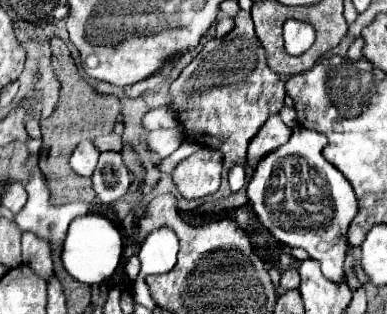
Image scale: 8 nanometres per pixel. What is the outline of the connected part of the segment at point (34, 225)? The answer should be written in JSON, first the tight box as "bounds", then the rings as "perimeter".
{"bounds":[16,168,92,244],"perimeter":[[[34,168],[28,184],[28,202],[20,214],[16,214],[16,224],[20,230],[31,231],[40,238],[48,240],[50,244],[62,244],[70,222],[76,216],[88,214],[92,210],[86,202],[72,202],[64,206],[52,206],[48,202],[48,188],[46,178],[40,168]]]}

